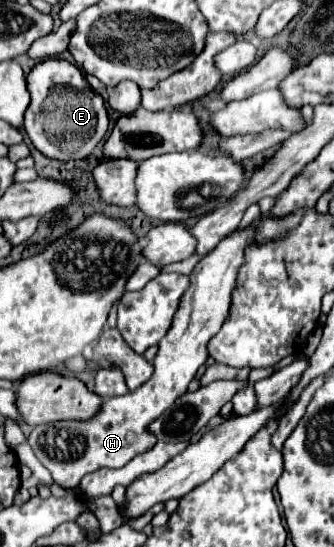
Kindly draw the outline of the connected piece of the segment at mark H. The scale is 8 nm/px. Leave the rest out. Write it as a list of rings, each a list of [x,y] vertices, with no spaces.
[[[258,216],[250,226],[222,238],[222,242],[196,264],[194,272],[190,274],[190,286],[176,310],[172,328],[160,342],[160,350],[154,358],[154,374],[146,384],[124,396],[106,398],[100,412],[86,422],[52,422],[32,430],[28,442],[36,458],[50,470],[58,486],[74,488],[86,474],[104,466],[122,468],[134,456],[150,450],[156,444],[156,438],[148,426],[188,390],[190,380],[208,360],[208,340],[218,334],[228,316],[238,270],[244,264],[244,250],[256,242],[256,228],[260,220],[262,218]]]

